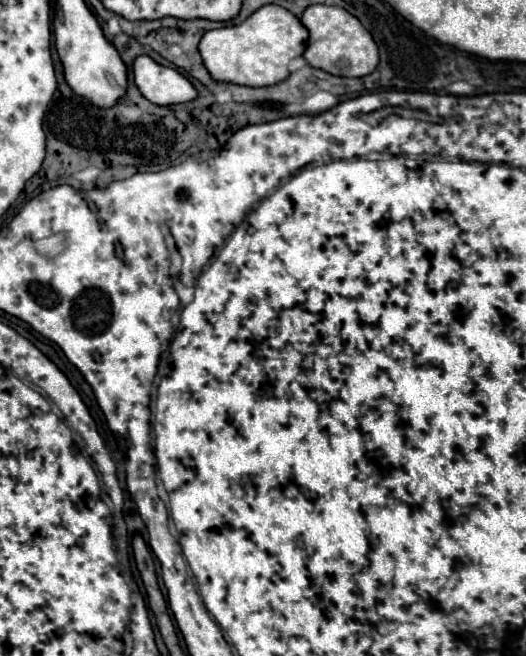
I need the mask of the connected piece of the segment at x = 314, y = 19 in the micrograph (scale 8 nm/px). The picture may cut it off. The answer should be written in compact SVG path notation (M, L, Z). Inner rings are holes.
M311 5L303 13L301 23L309 31L309 41L303 57L311 67L323 69L339 77L365 77L373 73L375 67L379 65L379 49L371 33L361 25L361 21L355 15L343 11L343 7Z

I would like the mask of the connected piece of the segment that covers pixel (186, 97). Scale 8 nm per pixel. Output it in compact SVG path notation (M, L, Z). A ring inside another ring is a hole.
M137 57L133 75L139 91L155 105L177 105L197 99L197 89L173 67L157 65L151 57Z

